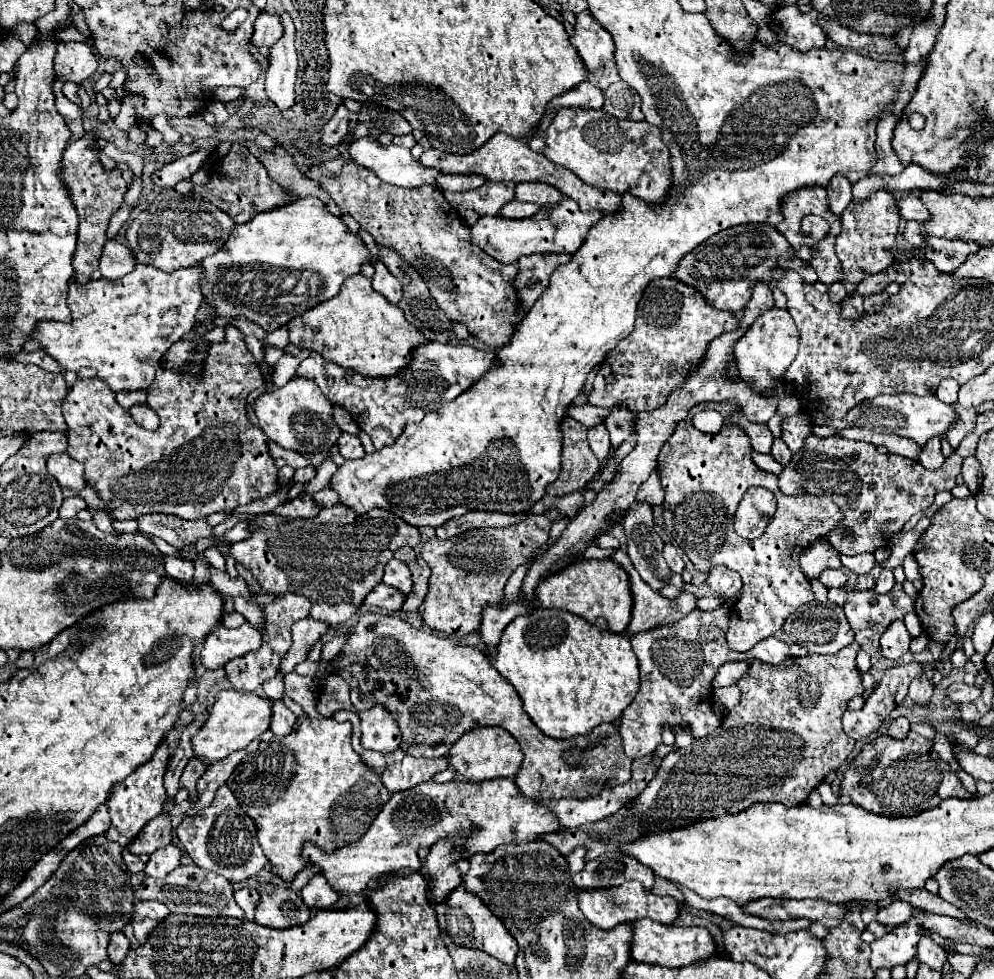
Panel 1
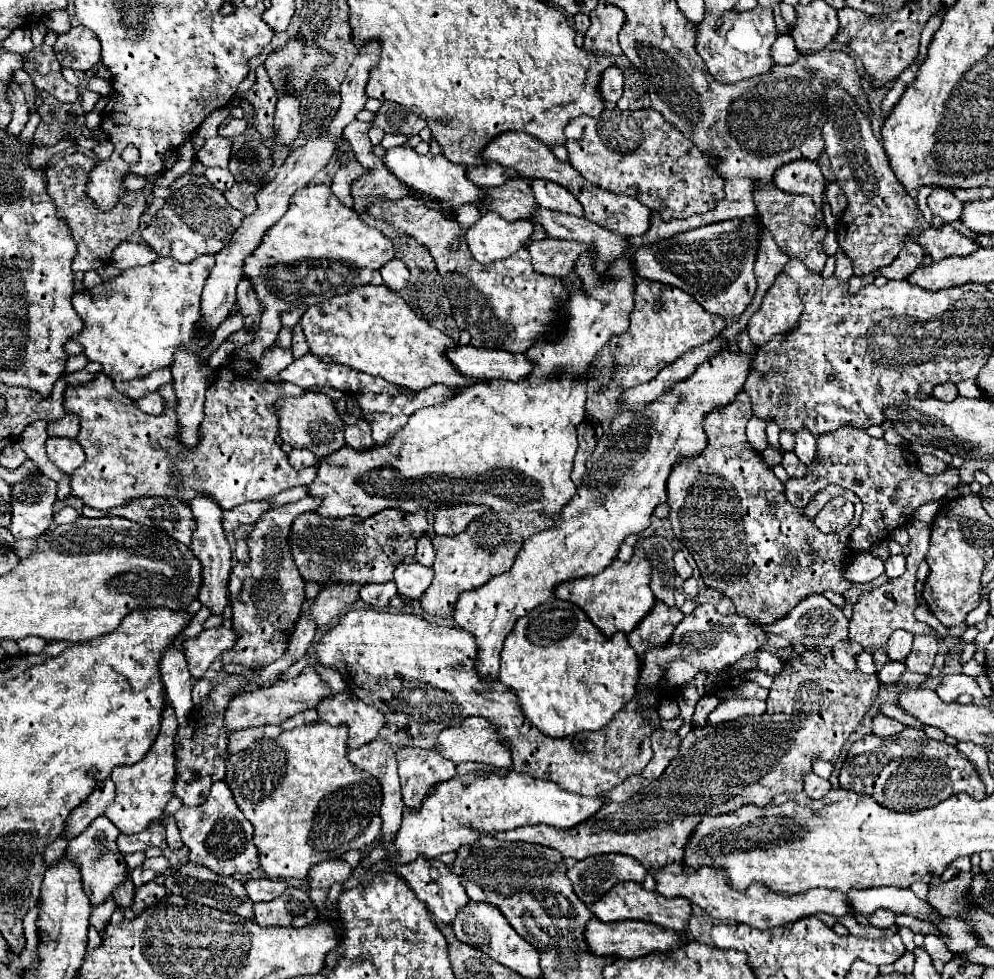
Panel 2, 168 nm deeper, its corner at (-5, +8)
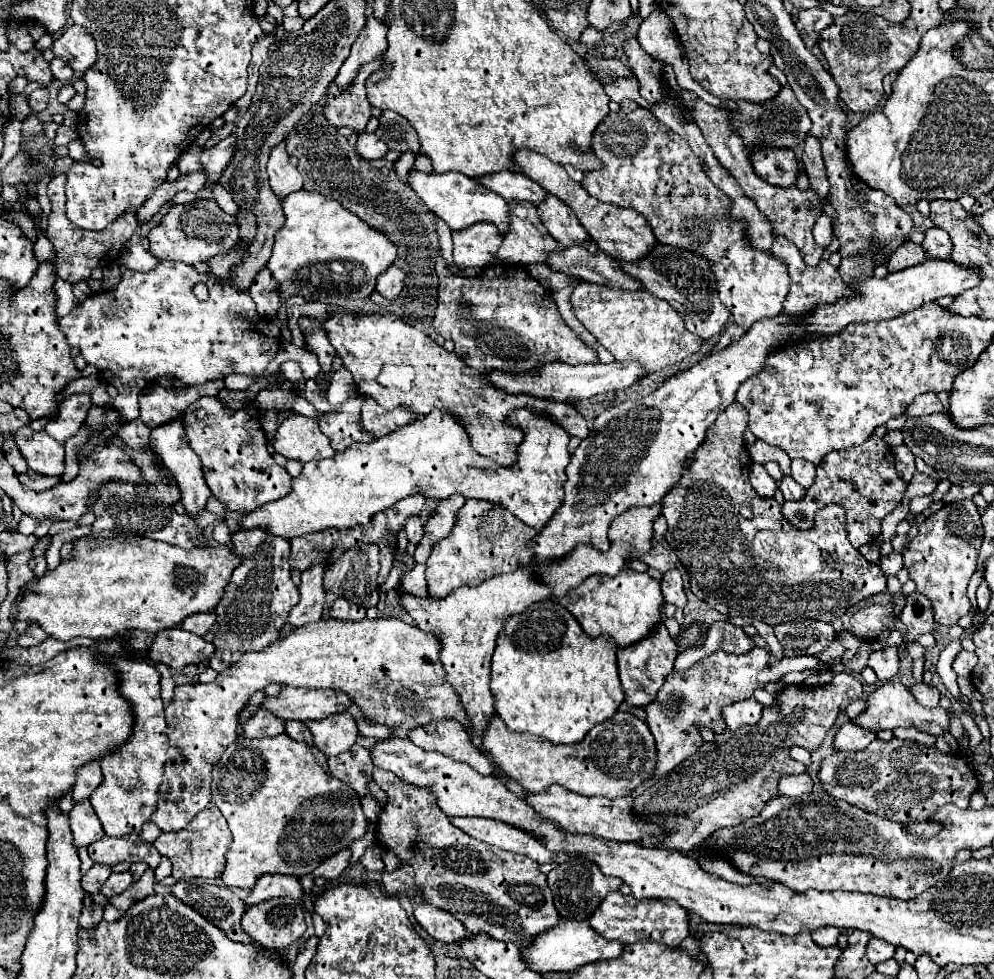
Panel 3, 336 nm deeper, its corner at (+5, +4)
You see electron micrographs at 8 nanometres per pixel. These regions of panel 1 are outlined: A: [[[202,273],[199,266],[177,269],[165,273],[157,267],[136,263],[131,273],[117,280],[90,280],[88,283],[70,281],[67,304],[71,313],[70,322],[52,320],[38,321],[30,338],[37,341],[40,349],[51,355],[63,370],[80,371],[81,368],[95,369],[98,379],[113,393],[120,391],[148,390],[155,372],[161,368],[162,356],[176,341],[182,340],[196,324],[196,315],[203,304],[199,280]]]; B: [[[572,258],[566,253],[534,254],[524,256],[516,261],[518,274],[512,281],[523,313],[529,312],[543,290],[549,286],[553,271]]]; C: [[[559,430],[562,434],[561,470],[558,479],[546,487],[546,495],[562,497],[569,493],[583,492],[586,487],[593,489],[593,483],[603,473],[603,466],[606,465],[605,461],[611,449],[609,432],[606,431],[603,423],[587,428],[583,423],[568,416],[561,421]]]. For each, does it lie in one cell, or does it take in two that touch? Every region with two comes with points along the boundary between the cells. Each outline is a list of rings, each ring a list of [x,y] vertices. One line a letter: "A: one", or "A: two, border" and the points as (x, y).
A: one
B: one
C: two, border (588, 428), (587, 441), (599, 465), (586, 486)

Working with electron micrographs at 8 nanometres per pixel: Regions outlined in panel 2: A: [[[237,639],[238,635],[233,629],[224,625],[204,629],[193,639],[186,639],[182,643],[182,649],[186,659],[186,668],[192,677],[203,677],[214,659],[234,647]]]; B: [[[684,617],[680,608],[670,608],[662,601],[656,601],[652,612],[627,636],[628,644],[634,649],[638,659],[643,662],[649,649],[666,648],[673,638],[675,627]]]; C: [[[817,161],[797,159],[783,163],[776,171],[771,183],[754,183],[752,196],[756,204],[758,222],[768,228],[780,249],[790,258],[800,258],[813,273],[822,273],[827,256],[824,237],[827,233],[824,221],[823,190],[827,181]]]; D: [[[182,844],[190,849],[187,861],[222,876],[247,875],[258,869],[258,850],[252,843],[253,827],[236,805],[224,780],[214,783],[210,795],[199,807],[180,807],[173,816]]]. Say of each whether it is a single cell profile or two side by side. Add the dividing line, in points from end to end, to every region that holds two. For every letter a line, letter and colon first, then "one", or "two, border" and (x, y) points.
A: one
B: one
C: two, border (772, 181), (774, 185), (785, 192), (806, 194), (821, 210)
D: one

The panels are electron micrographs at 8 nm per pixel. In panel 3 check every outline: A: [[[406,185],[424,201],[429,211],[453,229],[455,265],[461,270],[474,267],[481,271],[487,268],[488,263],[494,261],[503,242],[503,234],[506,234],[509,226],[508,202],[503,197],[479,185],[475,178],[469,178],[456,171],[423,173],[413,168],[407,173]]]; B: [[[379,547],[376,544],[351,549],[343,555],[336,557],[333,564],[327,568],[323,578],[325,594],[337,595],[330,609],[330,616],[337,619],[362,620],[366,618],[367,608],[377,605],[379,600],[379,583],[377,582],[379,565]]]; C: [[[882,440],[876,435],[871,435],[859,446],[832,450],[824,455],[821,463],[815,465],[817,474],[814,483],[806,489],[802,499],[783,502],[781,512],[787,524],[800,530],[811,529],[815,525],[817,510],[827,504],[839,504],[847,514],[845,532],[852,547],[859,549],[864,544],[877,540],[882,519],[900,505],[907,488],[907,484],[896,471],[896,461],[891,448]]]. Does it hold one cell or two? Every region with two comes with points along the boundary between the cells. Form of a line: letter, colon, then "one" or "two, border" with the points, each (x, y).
A: two, border (453, 231), (463, 229), (474, 222), (488, 221), (502, 234)
B: two, border (338, 598), (350, 599), (354, 603), (363, 605), (366, 608)
C: one

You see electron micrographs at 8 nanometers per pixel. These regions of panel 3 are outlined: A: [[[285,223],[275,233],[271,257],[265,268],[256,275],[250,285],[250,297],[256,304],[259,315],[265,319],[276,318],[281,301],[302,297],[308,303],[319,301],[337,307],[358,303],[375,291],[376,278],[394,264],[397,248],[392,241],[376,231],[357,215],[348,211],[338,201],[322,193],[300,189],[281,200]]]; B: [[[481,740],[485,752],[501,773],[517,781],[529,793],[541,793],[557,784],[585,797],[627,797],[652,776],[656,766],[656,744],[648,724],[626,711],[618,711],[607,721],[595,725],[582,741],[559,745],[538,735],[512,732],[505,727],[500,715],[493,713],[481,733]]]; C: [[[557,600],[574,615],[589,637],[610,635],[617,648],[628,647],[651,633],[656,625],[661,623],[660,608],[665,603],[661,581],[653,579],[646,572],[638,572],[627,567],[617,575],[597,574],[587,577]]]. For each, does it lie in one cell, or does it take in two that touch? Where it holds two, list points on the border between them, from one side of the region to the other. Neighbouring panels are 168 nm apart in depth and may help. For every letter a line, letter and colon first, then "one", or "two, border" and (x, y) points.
A: two, border (264, 268), (277, 282), (277, 295), (281, 300)
B: one
C: one

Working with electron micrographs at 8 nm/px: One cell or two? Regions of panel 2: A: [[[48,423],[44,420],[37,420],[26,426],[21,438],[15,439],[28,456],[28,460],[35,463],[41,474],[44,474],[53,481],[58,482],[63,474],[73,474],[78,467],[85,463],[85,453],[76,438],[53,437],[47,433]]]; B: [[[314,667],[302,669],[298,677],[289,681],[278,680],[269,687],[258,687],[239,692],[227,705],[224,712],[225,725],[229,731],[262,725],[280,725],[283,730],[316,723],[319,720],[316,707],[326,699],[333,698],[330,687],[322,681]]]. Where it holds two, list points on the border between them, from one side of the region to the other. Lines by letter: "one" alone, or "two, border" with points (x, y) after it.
A: two, border (49, 436), (44, 443), (45, 453), (47, 458), (63, 473)
B: two, border (315, 709), (310, 708), (297, 712), (279, 724)

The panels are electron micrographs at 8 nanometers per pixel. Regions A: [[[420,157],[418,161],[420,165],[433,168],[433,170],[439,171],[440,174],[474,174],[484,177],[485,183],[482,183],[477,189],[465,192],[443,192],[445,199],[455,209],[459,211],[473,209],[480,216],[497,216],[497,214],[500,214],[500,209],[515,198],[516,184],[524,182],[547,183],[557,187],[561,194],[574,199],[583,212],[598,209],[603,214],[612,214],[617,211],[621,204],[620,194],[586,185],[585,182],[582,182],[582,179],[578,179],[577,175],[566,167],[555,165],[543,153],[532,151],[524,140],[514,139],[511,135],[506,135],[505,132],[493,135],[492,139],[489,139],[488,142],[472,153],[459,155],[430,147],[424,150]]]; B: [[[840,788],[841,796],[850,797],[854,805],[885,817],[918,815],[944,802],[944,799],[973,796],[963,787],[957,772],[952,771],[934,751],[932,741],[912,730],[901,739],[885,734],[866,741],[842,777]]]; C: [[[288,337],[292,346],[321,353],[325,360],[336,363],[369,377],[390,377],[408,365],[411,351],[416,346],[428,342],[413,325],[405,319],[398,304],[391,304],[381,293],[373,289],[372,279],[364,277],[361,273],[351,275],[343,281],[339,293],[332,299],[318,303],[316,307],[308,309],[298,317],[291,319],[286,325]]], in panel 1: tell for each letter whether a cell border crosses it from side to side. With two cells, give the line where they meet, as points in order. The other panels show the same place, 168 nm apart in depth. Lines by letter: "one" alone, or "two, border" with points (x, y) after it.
A: two, border (485, 180), (505, 180), (515, 184)
B: one
C: one

